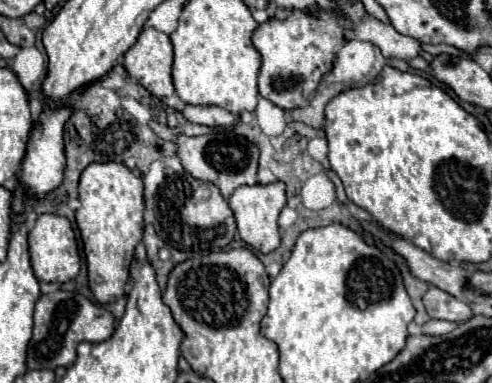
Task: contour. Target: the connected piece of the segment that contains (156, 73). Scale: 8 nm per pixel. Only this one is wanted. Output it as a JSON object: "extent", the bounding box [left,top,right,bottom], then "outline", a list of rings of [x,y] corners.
{"extent":[124,29,174,97],"outline":[[[146,29],[138,35],[136,43],[124,53],[124,63],[128,77],[136,79],[150,95],[170,97],[174,95],[172,83],[172,43],[170,37]]]}

